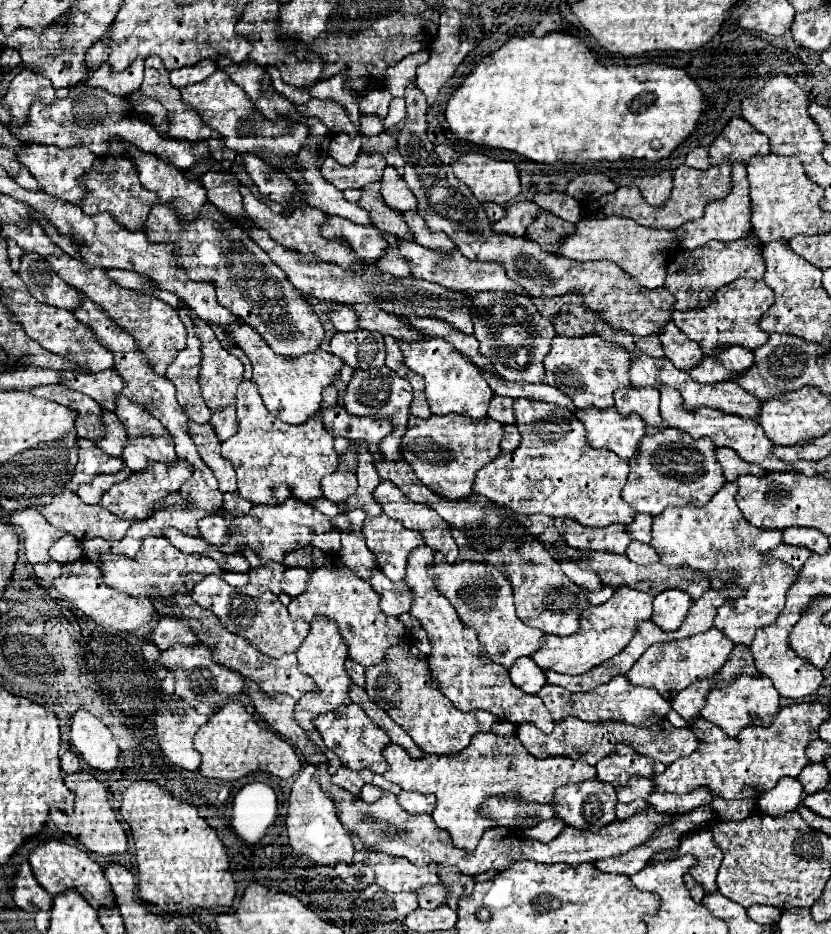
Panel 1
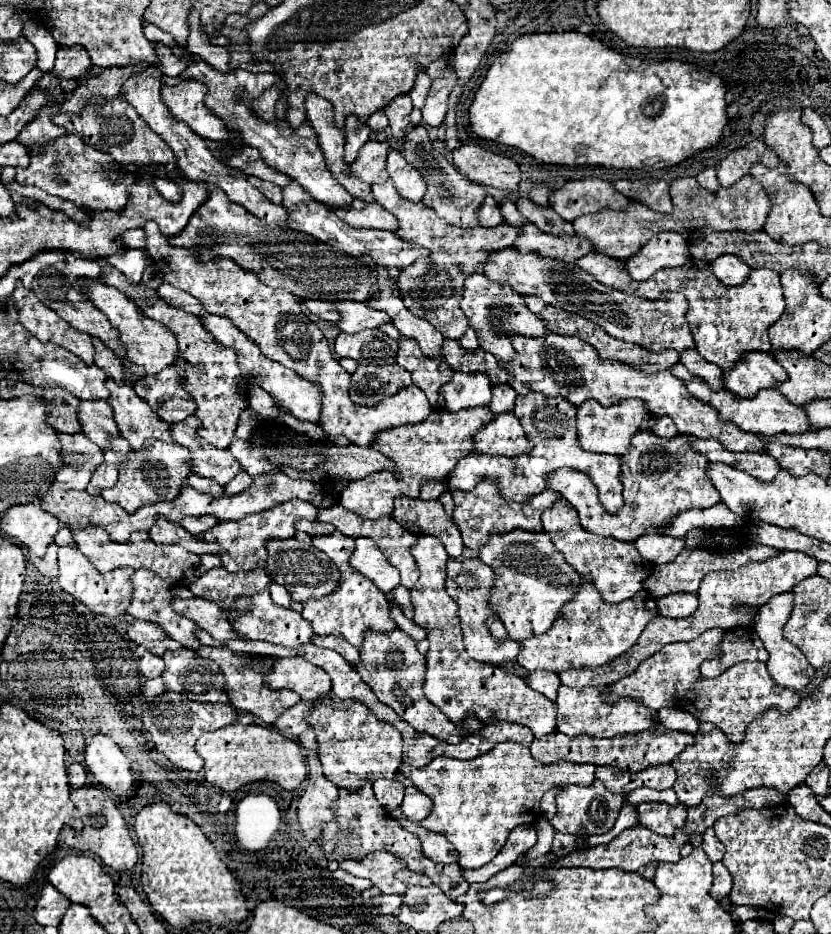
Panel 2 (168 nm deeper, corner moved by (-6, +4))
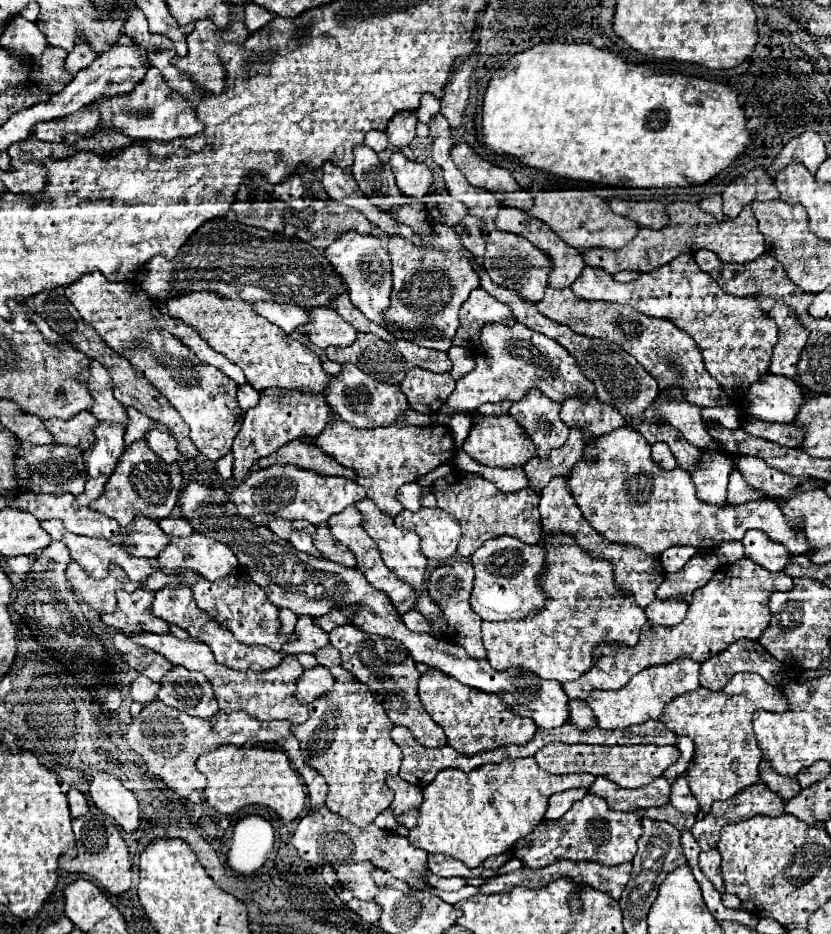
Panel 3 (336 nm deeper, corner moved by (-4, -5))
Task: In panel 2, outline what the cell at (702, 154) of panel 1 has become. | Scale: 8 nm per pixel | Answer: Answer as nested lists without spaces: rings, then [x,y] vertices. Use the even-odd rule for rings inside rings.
[[[705,166],[699,174],[697,174],[697,180],[701,184],[701,188],[709,190],[709,192],[717,192],[719,190],[719,182],[717,182],[717,174],[715,174],[715,166]]]

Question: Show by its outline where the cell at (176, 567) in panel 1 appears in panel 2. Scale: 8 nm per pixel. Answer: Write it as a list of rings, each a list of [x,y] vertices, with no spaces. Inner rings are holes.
[[[85,528],[85,530],[73,530],[73,538],[75,542],[79,544],[79,550],[95,564],[95,568],[99,572],[111,572],[115,568],[147,568],[147,570],[153,570],[155,574],[159,574],[163,580],[175,584],[175,582],[181,582],[185,572],[191,570],[191,568],[199,568],[199,556],[197,554],[191,554],[187,552],[185,548],[181,546],[175,546],[175,544],[155,544],[151,542],[149,538],[143,538],[143,540],[135,540],[135,542],[113,542],[109,540],[107,532],[103,528]]]

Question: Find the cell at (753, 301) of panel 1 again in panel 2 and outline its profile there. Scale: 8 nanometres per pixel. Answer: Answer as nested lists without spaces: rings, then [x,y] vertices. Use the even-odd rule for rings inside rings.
[[[587,254],[581,260],[577,260],[577,264],[585,272],[591,272],[605,286],[633,292],[641,298],[655,298],[659,296],[659,292],[668,290],[685,290],[685,298],[689,302],[685,318],[695,338],[695,348],[707,362],[717,364],[721,370],[729,370],[741,358],[743,352],[749,350],[769,352],[771,342],[767,336],[767,328],[773,322],[777,322],[785,310],[779,274],[771,272],[769,268],[755,268],[749,274],[747,282],[739,286],[723,286],[715,276],[711,276],[709,262],[694,258],[679,268],[663,268],[645,282],[631,280],[631,276],[623,268],[619,268],[615,260],[601,254]]]

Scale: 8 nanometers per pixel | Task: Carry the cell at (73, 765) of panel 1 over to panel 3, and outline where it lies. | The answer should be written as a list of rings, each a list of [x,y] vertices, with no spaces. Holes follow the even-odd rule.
[[[75,787],[69,789],[67,793],[67,799],[69,799],[69,805],[71,805],[71,817],[77,819],[77,817],[83,817],[85,813],[89,813],[89,805],[87,805],[87,799],[81,791],[77,791]]]

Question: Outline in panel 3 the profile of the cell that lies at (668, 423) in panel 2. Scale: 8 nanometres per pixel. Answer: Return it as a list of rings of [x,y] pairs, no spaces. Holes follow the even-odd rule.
[[[655,443],[651,447],[651,459],[661,469],[675,469],[677,467],[677,459],[673,457],[673,453],[669,451],[669,447],[665,443]]]

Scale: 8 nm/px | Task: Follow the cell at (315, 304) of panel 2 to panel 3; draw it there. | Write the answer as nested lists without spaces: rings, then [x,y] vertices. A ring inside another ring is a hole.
[[[255,301],[253,309],[261,313],[261,317],[279,325],[285,333],[293,333],[295,327],[309,321],[309,313],[297,305],[279,305],[275,301]]]

